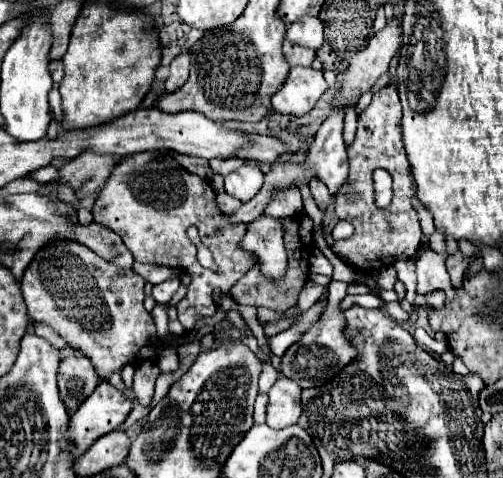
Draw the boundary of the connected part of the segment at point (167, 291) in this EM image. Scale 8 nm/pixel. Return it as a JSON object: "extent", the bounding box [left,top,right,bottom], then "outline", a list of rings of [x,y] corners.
{"extent":[152,277,180,303],"outline":[[[178,277],[166,279],[164,283],[154,285],[154,289],[152,289],[152,297],[154,297],[158,303],[168,303],[168,301],[170,301],[170,297],[176,293],[176,289],[178,289],[178,287],[180,287]]]}

